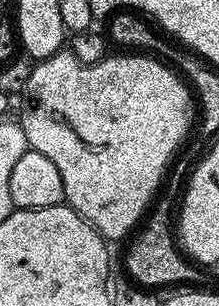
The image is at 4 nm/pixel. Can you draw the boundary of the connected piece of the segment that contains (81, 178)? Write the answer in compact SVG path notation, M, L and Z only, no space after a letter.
M62 51L36 62L30 71L30 79L24 87L24 92L26 94L29 93L29 106L26 107L25 114L19 117L19 124L21 124L23 131L27 135L29 148L39 151L39 155L47 155L47 159L51 159L51 163L55 163L55 167L59 167L59 175L63 178L65 201L69 208L74 209L81 218L88 221L105 238L106 242L121 243L142 224L147 210L154 204L155 198L158 196L158 194L156 195L157 188L160 187L161 180L165 177L165 168L168 167L169 160L176 155L177 148L181 145L181 140L189 133L189 101L191 105L191 89L184 80L181 82L163 62L156 61L153 58L156 56L113 56L106 55L99 63L84 65L83 63L79 63L79 59L75 59L73 53Z

